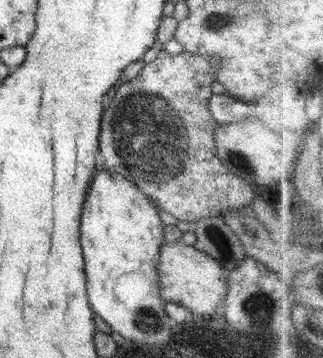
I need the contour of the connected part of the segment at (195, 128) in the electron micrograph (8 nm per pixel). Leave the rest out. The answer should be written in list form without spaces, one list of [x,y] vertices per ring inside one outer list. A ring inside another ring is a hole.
[[[160,48],[160,52],[155,60],[145,63],[145,66],[139,71],[138,75],[130,81],[122,82],[116,88],[105,102],[104,111],[101,119],[101,130],[98,136],[98,150],[103,156],[103,167],[109,173],[117,173],[125,179],[133,182],[143,194],[145,194],[154,204],[163,209],[169,214],[172,214],[178,221],[193,225],[195,222],[205,218],[205,216],[222,216],[225,212],[237,212],[244,209],[253,208],[258,205],[255,200],[255,194],[252,190],[252,185],[229,172],[229,170],[221,163],[218,158],[216,149],[216,138],[214,137],[214,130],[219,126],[218,122],[212,117],[208,109],[208,100],[212,95],[211,84],[216,81],[216,74],[218,68],[211,59],[201,55],[192,55],[191,53],[183,51],[181,54],[169,54],[166,50]]]

